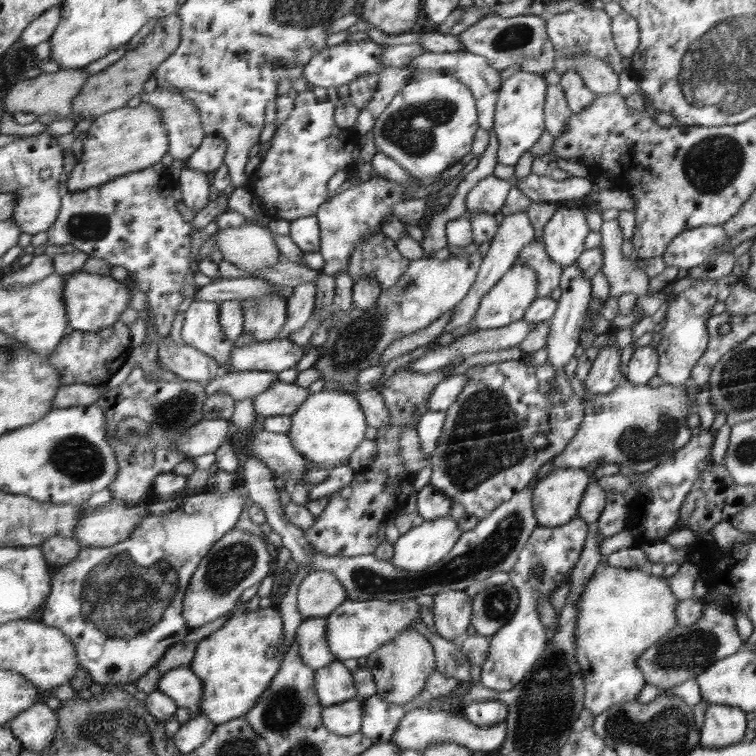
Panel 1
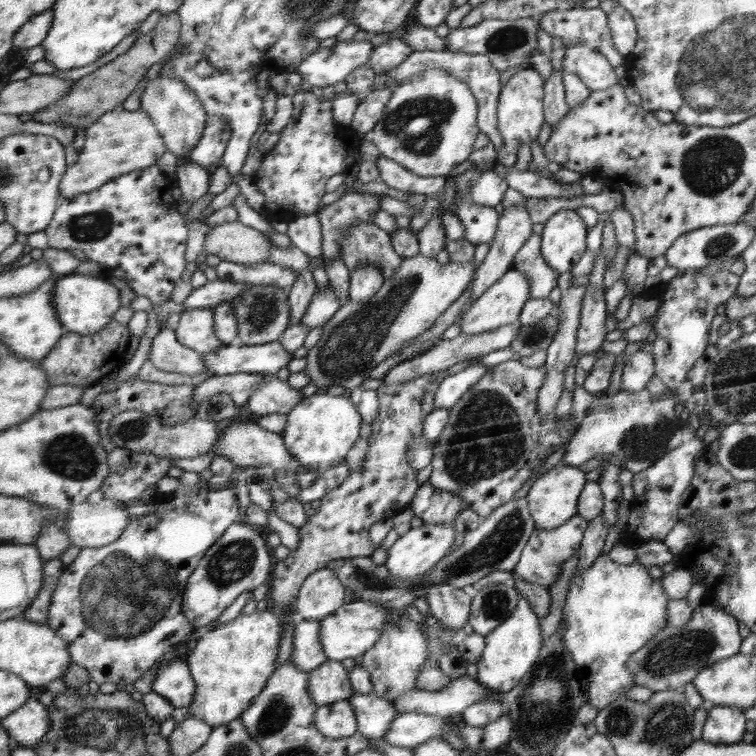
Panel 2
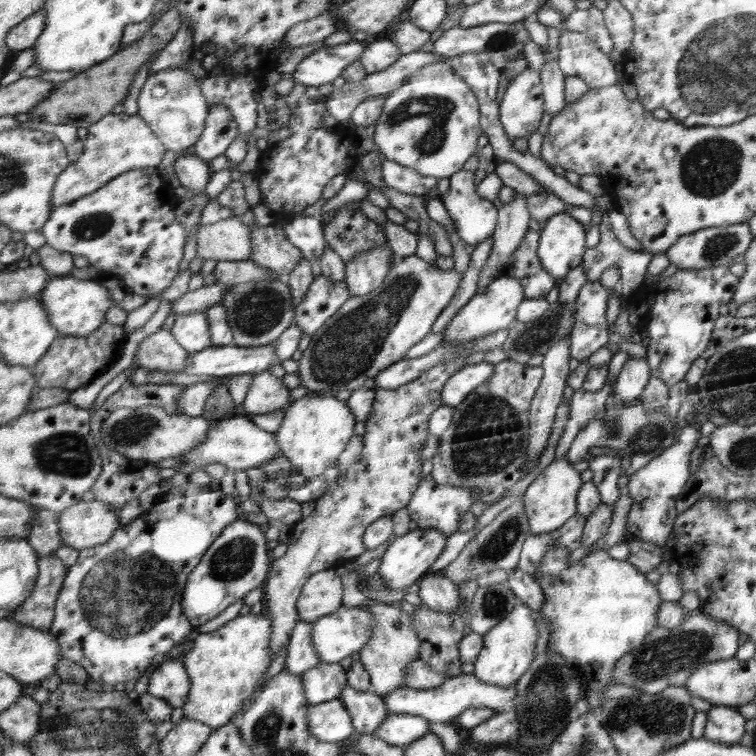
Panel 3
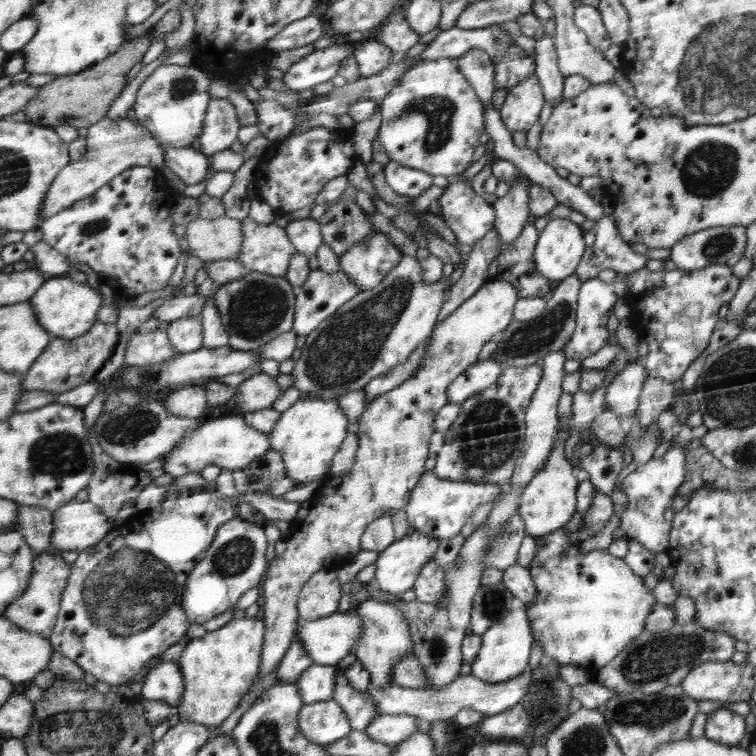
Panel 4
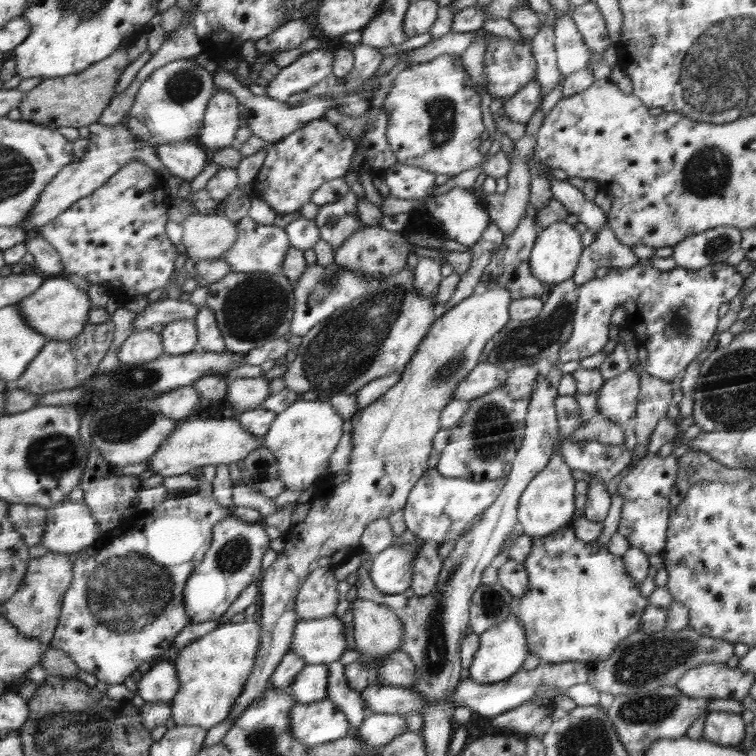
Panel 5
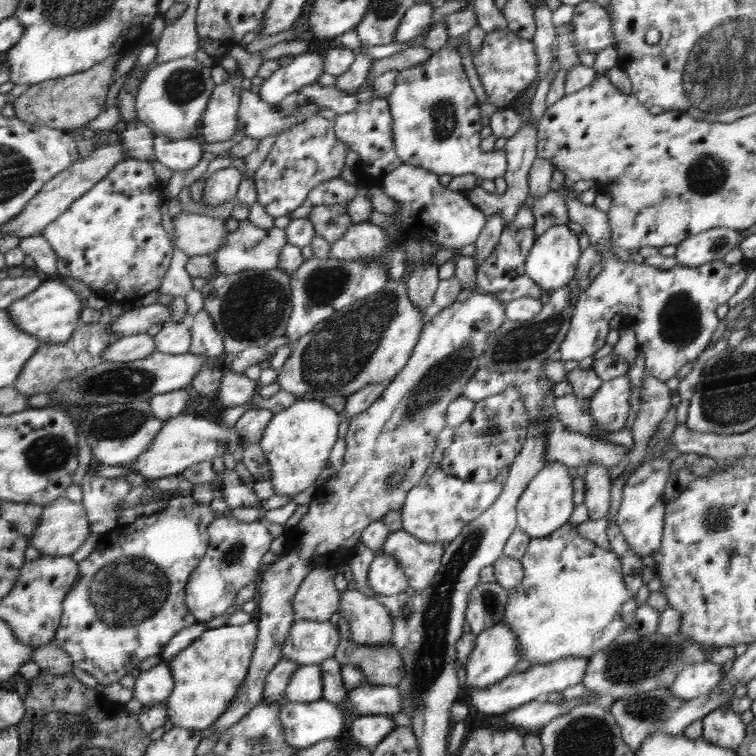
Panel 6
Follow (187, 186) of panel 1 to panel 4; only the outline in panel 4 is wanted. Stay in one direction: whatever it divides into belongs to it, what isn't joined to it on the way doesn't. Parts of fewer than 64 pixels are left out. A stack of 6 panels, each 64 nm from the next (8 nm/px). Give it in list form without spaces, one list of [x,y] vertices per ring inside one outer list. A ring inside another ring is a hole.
[[[190,145],[182,148],[165,146],[164,163],[187,186],[198,184],[211,171],[210,158]]]

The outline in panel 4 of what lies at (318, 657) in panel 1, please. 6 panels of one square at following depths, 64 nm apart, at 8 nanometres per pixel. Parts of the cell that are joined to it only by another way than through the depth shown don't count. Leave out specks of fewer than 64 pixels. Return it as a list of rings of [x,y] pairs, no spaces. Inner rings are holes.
[[[298,632],[284,657],[279,662],[276,670],[276,680],[296,682],[302,672],[308,670],[314,664],[314,659],[306,651]]]

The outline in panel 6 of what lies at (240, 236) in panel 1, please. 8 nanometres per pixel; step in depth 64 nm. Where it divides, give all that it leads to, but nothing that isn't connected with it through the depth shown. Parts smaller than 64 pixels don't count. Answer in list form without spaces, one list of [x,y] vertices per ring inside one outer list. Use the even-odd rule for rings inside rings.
[[[181,212],[172,217],[174,224],[174,243],[178,250],[186,253],[189,257],[212,255],[218,252],[230,234],[226,228],[226,220]]]

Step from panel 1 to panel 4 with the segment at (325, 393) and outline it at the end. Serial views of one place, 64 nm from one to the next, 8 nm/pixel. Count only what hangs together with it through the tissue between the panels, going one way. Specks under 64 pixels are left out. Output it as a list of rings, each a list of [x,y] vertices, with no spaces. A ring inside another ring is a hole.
[[[298,399],[290,408],[280,414],[275,428],[268,434],[272,441],[272,447],[281,454],[285,465],[286,475],[296,479],[297,486],[307,485],[316,481],[318,476],[328,474],[328,464],[336,456],[338,448],[342,446],[344,438],[348,436],[349,417],[345,415],[345,409],[342,409],[335,400],[320,399]]]

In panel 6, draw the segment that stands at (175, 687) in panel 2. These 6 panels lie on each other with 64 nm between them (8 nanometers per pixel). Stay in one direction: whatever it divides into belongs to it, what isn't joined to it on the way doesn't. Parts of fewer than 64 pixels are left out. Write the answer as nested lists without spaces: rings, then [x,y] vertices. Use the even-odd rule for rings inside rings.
[[[162,662],[149,670],[142,670],[136,675],[133,697],[139,700],[144,708],[165,702],[176,687],[169,663]]]

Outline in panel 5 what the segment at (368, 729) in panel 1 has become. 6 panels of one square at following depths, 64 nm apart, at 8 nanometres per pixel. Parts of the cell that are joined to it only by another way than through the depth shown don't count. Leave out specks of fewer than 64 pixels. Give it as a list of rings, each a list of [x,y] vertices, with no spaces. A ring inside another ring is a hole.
[[[339,660],[327,664],[326,667],[329,668],[328,698],[346,714],[352,731],[360,728],[360,724],[369,714],[366,712],[368,707],[364,705],[366,701],[362,699],[360,691],[348,685],[344,666]]]

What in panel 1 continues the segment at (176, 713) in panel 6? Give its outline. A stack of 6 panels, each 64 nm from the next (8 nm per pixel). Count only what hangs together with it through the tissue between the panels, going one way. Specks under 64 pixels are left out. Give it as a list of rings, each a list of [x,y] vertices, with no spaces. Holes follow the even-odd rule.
[[[272,607],[244,612],[227,620],[198,644],[189,665],[205,683],[200,714],[217,725],[244,717],[270,686],[286,653],[282,616]]]

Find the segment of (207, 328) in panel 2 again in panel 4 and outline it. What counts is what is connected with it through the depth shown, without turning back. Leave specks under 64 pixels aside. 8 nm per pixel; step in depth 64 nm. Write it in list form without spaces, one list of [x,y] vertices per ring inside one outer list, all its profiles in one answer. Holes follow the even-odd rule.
[[[200,316],[182,318],[170,323],[167,331],[169,342],[172,342],[174,349],[180,354],[195,352],[202,348],[204,339],[202,324]]]

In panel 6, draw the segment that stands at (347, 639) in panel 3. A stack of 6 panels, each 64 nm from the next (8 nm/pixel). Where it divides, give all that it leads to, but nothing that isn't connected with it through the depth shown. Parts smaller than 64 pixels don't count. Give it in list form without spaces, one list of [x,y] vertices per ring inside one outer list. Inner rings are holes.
[[[329,620],[295,621],[289,638],[282,644],[282,659],[290,659],[301,665],[320,665],[336,655],[340,642],[338,626]]]

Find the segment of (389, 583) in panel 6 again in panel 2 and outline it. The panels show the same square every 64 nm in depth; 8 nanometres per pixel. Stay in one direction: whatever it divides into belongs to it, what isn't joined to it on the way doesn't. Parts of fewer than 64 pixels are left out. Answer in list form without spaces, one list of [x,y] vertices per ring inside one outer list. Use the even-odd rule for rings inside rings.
[[[422,523],[420,527],[411,528],[406,534],[398,537],[396,542],[387,550],[384,565],[388,567],[391,576],[411,578],[412,576],[422,575],[434,564],[445,558],[445,554],[450,550],[456,535],[452,523]]]

